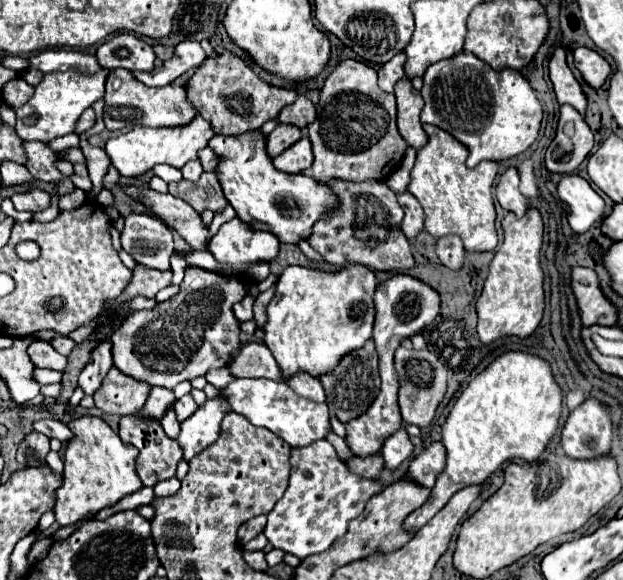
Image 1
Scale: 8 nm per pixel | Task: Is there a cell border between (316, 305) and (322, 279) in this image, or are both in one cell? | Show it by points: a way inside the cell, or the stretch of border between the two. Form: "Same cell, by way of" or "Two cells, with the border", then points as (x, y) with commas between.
Same cell, by way of (316, 291)

